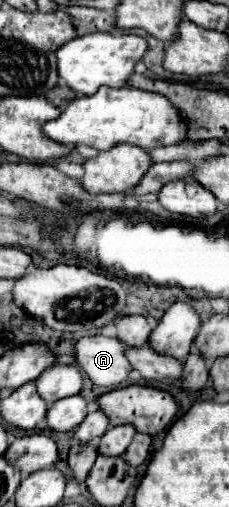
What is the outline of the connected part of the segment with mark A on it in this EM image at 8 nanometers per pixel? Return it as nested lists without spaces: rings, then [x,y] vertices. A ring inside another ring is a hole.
[[[103,334],[85,336],[75,342],[75,352],[81,370],[97,386],[117,386],[133,372],[133,366],[125,356],[127,344],[119,338]]]

